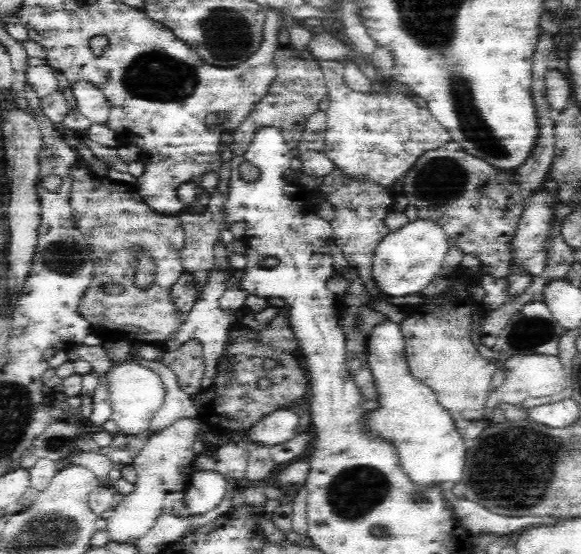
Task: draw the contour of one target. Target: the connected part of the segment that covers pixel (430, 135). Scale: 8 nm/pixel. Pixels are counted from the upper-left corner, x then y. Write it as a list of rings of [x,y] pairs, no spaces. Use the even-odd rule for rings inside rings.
[[[316,60],[316,68],[324,74],[330,96],[324,154],[348,180],[368,180],[396,198],[398,194],[394,192],[394,186],[406,178],[414,164],[418,164],[428,152],[452,142],[446,128],[442,128],[426,108],[418,108],[404,96],[404,92],[398,88],[394,90],[394,84],[388,88],[372,88],[372,92],[356,92],[344,84],[344,72],[348,68],[344,62]]]

